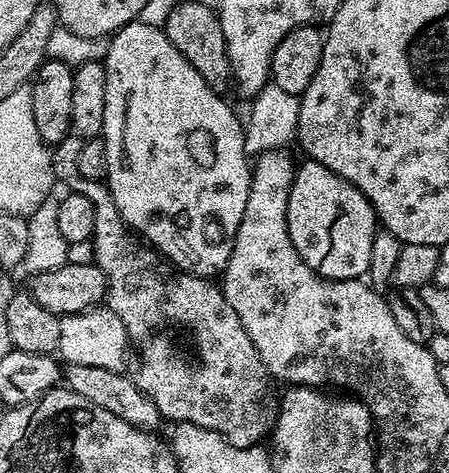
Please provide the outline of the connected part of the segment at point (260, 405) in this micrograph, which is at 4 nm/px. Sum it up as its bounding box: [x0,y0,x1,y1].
[50,134,280,448]

